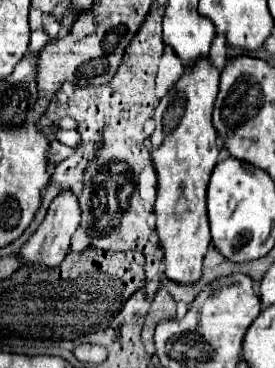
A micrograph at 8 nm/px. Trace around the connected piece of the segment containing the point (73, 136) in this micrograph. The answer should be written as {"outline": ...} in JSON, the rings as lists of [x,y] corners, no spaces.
{"outline":[[[58,130],[56,138],[58,138],[62,144],[72,146],[72,148],[76,148],[76,144],[80,144],[80,134],[78,134],[78,132],[66,132],[66,130]]]}

